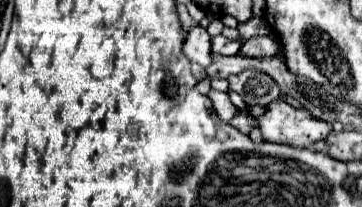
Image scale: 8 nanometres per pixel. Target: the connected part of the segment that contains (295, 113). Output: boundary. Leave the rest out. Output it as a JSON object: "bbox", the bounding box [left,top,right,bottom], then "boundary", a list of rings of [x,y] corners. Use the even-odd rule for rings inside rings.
{"bbox":[260,101,332,147],"boundary":[[[274,101],[260,117],[260,131],[264,141],[292,147],[310,147],[326,139],[332,123],[314,119],[306,109],[290,107],[286,101]]]}

